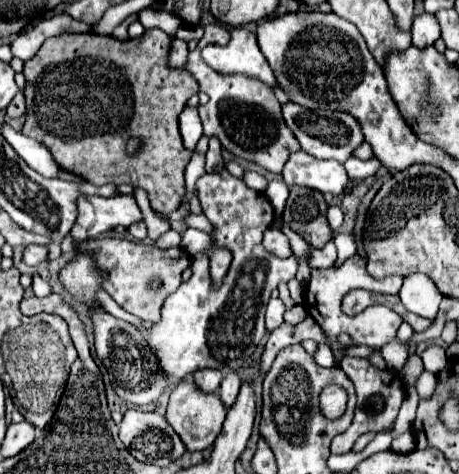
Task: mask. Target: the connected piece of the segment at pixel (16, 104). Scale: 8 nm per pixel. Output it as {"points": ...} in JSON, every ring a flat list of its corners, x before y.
{"points":[[19,91,19,93,13,97,13,101,9,103,7,115,9,115,9,117,21,117,23,113,25,113,25,97,23,97,23,93]]}

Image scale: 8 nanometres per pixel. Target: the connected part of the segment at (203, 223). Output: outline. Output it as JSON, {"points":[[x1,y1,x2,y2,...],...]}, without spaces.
{"points":[[185,213,185,225,187,227,195,227,195,229,203,229,207,233,211,233,211,223,207,223,207,217,203,213]]}

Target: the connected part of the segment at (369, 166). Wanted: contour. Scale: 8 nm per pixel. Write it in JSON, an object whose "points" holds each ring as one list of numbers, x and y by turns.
{"points":[[351,157,347,163,345,163,345,169,347,169,347,175,351,181,357,181,357,179,365,179,365,177,371,177,379,171,379,159,369,159,369,161,361,161,357,157]]}

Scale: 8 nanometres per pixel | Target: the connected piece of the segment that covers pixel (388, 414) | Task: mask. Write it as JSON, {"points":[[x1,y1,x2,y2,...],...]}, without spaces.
{"points":[[343,357,341,359,341,369,347,373,347,377,355,385,357,409,355,409,355,417,353,417,351,427,331,441,331,453,333,455,349,453,353,443,357,441,357,437,367,433,367,431,379,433,379,431,387,429,393,423,393,417,397,417,401,401,405,399,405,385,403,385,401,377,393,371,379,371,367,359,361,359,361,357]]}

